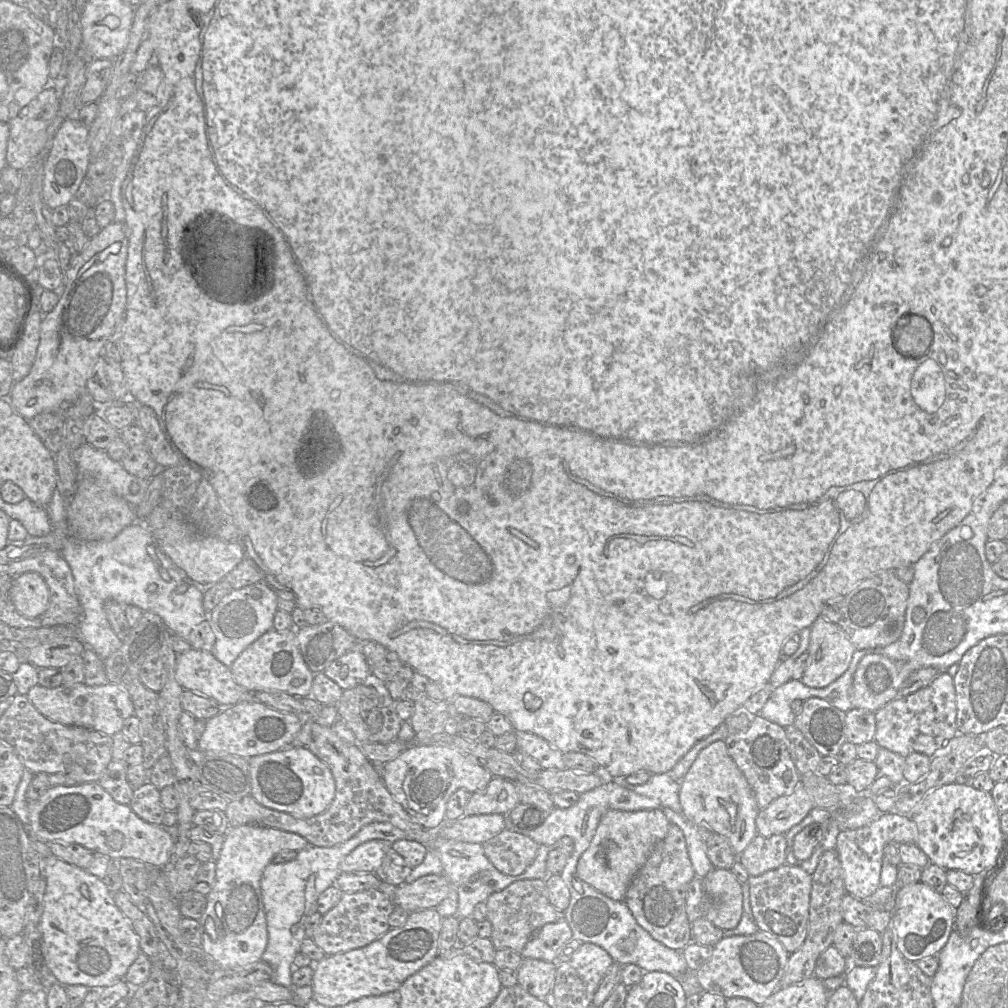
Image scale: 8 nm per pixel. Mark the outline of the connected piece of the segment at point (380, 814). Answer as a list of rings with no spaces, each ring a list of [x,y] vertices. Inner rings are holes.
[[[313,725],[312,741],[307,748],[331,770],[336,793],[330,806],[310,818],[297,818],[289,813],[273,810],[258,803],[251,795],[229,801],[225,810],[230,827],[258,825],[296,833],[310,845],[332,847],[358,833],[362,827],[375,822],[388,822],[404,831],[424,830],[393,797],[385,786],[378,768],[366,757],[359,745],[342,740],[331,727]]]

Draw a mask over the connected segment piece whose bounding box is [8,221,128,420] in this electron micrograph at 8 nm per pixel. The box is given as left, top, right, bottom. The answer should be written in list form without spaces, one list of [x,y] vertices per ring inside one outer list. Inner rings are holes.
[[[113,221],[88,241],[65,273],[57,304],[43,316],[40,342],[32,368],[26,377],[13,384],[8,396],[15,411],[26,420],[44,412],[66,408],[86,390],[86,382],[97,359],[103,355],[106,342],[119,321],[125,319],[127,253],[127,229],[124,223]]]

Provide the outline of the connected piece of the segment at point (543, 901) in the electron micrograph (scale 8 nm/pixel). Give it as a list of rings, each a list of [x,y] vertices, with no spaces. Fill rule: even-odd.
[[[526,879],[512,883],[505,889],[491,894],[486,900],[487,920],[492,925],[490,940],[495,949],[509,948],[521,953],[528,941],[548,923],[565,920],[565,911],[556,909],[549,901],[543,879]]]

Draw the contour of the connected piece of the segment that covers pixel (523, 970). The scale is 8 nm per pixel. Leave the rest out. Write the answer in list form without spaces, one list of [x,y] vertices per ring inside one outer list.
[[[523,958],[516,970],[518,984],[530,995],[546,1000],[550,997],[558,965],[553,962]]]

